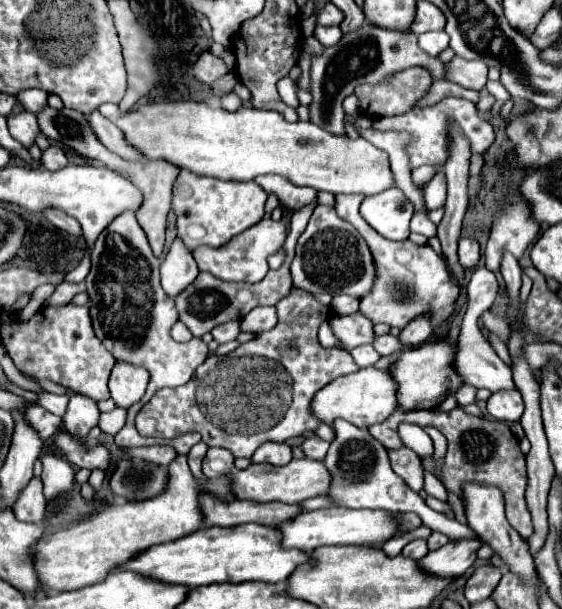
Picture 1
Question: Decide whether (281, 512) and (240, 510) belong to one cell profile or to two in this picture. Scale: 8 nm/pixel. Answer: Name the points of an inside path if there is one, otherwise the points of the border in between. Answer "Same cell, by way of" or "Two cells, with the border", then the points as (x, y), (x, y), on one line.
Same cell, by way of (260, 508)

